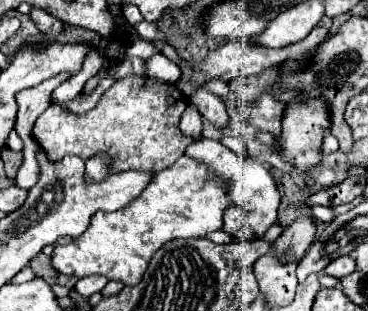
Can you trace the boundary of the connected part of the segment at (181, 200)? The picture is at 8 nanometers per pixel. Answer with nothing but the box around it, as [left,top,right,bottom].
[52,156,230,286]

